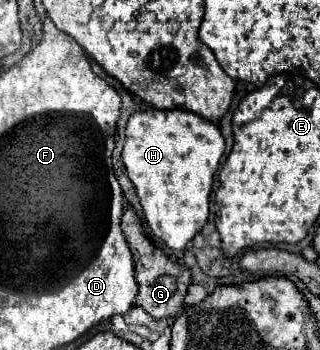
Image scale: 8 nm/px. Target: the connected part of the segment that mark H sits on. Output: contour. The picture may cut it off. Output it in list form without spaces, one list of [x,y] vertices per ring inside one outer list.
[[[148,108],[128,118],[122,162],[140,198],[146,222],[168,248],[184,250],[204,228],[210,214],[212,178],[224,154],[218,126],[194,112]]]

